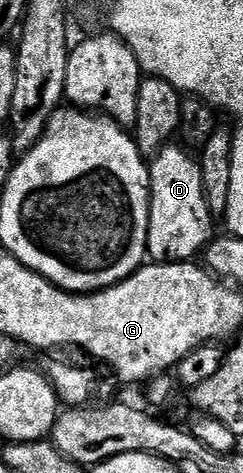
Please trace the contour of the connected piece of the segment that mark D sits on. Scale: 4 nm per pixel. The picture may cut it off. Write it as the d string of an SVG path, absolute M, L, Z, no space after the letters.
M180 145L163 147L151 160L148 176L152 182L152 200L148 218L147 258L153 263L186 263L195 260L197 258L195 255L199 251L201 254L214 239L214 234L212 235L214 216L210 213L210 205L206 203L199 158L191 150Z

